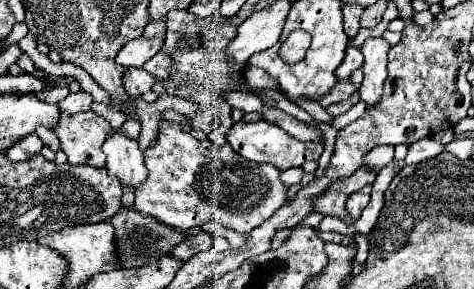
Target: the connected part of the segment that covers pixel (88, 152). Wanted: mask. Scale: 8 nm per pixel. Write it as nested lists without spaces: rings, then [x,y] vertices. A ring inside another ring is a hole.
[[[61,113],[53,133],[61,141],[61,149],[67,153],[71,165],[105,165],[101,145],[105,141],[105,133],[109,133],[109,123],[103,117],[95,113],[77,113],[69,117],[67,113]]]

